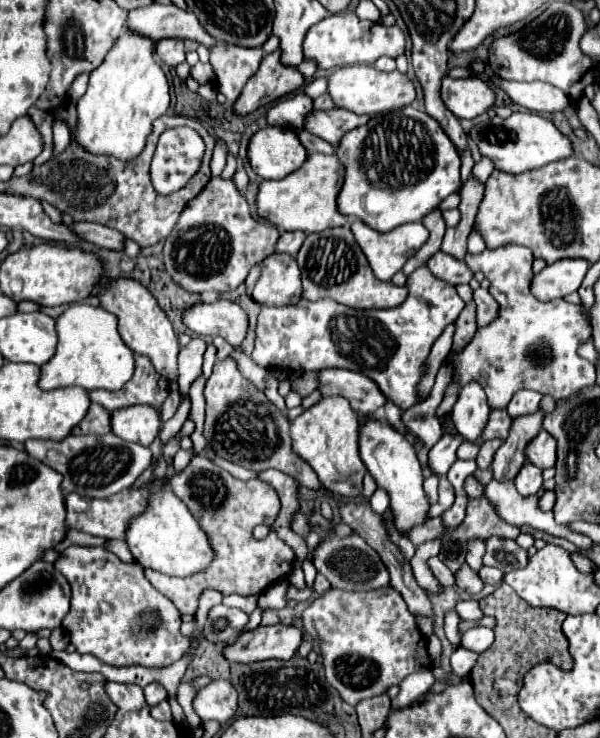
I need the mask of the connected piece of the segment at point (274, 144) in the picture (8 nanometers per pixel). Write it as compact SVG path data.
M266 127L252 135L248 143L248 161L262 179L280 179L306 161L306 149L294 131Z

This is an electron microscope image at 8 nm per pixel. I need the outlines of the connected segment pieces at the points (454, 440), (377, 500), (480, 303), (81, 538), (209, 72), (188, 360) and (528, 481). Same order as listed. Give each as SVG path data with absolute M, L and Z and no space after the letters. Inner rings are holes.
M444 413L440 417L440 425L442 425L442 439L430 449L428 453L428 463L430 467L436 471L436 475L446 475L446 471L452 467L452 463L456 461L456 451L458 447L466 441L460 433L448 431L444 425L448 421L448 413Z
M376 489L376 493L370 499L370 505L372 505L372 509L376 513L386 513L388 507L390 507L390 499L388 499L388 495L382 489Z
M480 287L474 291L474 303L476 303L476 325L478 327L490 325L498 317L500 305L496 303L496 299L486 289Z
M70 529L68 535L66 535L66 539L56 547L56 551L66 549L66 547L70 547L70 545L104 545L104 543L106 543L104 539L92 539L92 535L86 535L86 533L82 533L82 531Z
M196 63L192 69L190 69L190 75L200 83L200 85L206 85L206 83L214 83L214 69L210 63Z
M192 337L188 345L180 347L180 353L178 353L178 369L180 369L178 385L180 385L182 393L188 393L190 383L202 373L204 351L206 351L206 343L200 337Z
M524 463L524 467L520 469L520 473L514 479L514 485L518 487L518 493L528 497L528 495L536 495L542 487L542 469L538 469L532 463Z

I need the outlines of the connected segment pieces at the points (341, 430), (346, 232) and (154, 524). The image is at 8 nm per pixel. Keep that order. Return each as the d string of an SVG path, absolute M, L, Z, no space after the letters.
M324 397L302 415L292 421L292 447L294 451L310 463L318 473L322 485L342 497L358 497L362 493L362 479L366 475L366 465L360 459L360 423L354 415L350 403L342 397Z
M350 225L308 235L302 251L298 251L296 255L296 261L302 271L302 297L308 301L328 297L354 309L392 309L404 303L404 299L408 297L406 287L398 287L390 281L380 281L374 277L370 265L366 263L366 257L362 255L362 249L354 241Z
M168 487L164 491L154 491L148 509L140 517L132 519L126 543L134 555L134 561L170 577L192 577L204 571L216 555L206 531Z

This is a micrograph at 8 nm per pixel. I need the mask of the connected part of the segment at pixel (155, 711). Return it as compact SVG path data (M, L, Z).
M162 701L156 707L152 707L152 717L158 719L158 721L170 721L172 719L172 713L170 713L168 701Z

